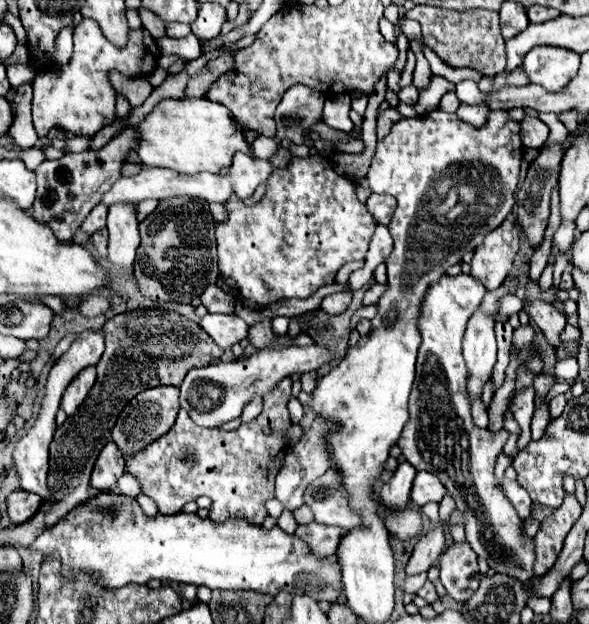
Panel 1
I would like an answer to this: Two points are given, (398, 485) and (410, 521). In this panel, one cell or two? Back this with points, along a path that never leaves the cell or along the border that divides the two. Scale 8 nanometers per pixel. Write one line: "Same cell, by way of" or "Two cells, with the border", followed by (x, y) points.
Two cells, with the border (381, 504), (384, 504), (385, 508), (389, 510), (390, 513), (402, 513), (403, 510), (407, 510), (408, 505), (411, 504)

